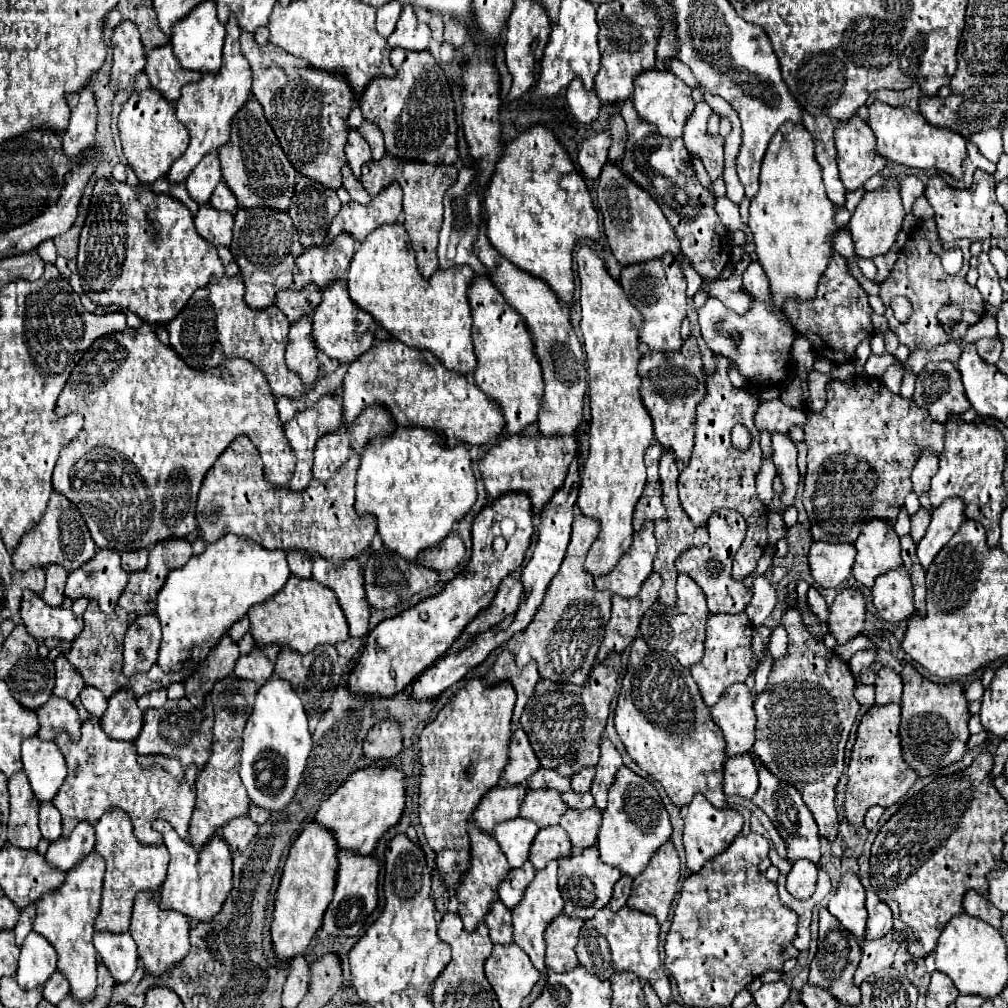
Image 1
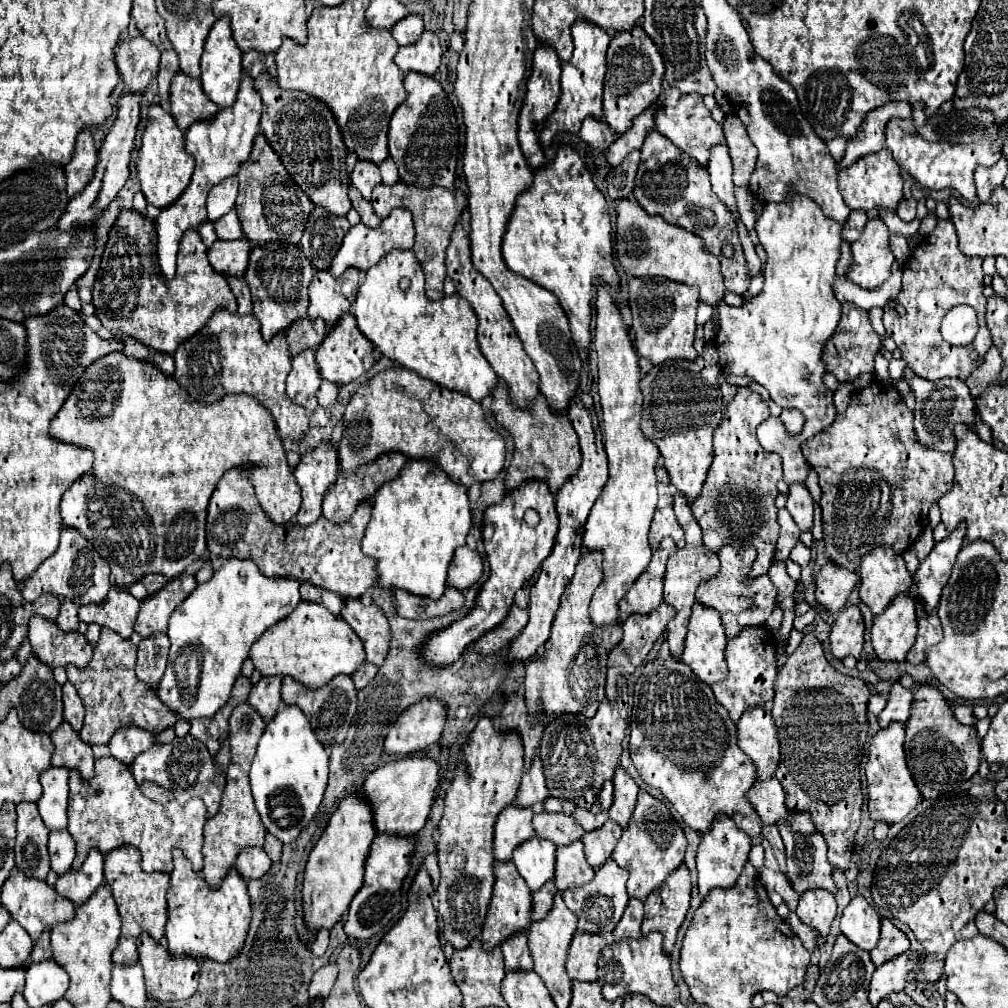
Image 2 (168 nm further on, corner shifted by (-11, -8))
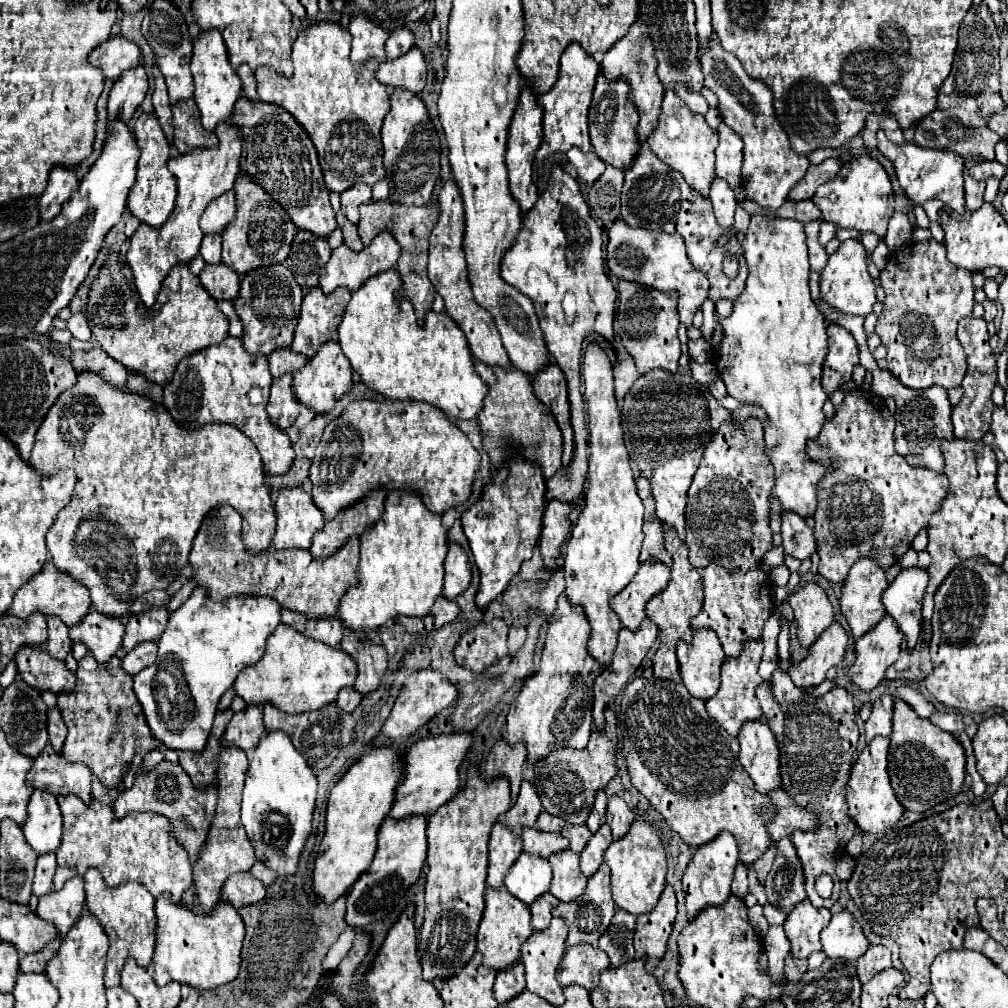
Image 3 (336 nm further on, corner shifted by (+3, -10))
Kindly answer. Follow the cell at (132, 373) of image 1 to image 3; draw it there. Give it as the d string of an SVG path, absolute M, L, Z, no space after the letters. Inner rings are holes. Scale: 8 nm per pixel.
M80 371L76 385L68 391L64 391L64 395L60 395L60 399L56 399L56 403L50 407L50 411L46 413L38 433L36 433L36 443L30 455L30 465L36 467L36 471L40 471L42 475L52 475L58 473L64 467L72 467L76 471L76 489L72 493L70 503L60 511L60 515L56 517L54 525L50 527L48 535L46 535L46 543L52 555L52 561L56 563L56 567L60 567L60 571L70 573L74 579L82 581L86 587L90 587L90 597L92 597L92 609L104 613L104 615L114 615L114 617L122 617L126 611L130 611L130 603L138 597L142 597L146 591L150 589L168 589L168 585L176 579L176 575L182 571L182 567L188 563L188 553L192 547L192 539L204 519L204 515L222 503L232 505L242 517L242 541L246 545L248 551L258 553L270 547L272 543L272 535L276 531L276 511L274 511L274 503L270 497L270 489L266 485L266 475L264 475L264 467L260 463L260 453L256 451L256 447L252 447L252 439L248 439L238 427L232 427L232 423L208 423L204 427L198 429L184 429L182 425L178 425L172 415L168 413L166 407L156 405L150 397L140 395L140 393L132 393L126 391L122 387L116 387L108 381L104 381L100 377L100 373L94 371ZM96 521L104 521L104 525L118 525L122 529L124 537L96 537Z

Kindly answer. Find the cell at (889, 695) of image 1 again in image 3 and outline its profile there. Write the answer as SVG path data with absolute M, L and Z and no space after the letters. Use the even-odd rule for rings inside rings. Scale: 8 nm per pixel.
M882 695L880 699L874 701L872 715L864 723L866 741L872 741L878 735L890 737L890 733L892 733L892 707L894 707L892 695Z

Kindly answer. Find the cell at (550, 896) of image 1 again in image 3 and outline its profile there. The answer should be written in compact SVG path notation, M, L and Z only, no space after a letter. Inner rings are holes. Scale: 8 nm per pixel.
M554 917L548 931L534 931L530 935L530 939L524 941L524 947L522 947L522 963L526 967L526 989L536 993L538 997L546 999L550 1005L554 1007L560 1007L564 1003L564 995L562 995L562 987L558 987L558 981L556 981L556 967L566 951L566 935L568 935L568 927L564 923L564 919L560 917Z

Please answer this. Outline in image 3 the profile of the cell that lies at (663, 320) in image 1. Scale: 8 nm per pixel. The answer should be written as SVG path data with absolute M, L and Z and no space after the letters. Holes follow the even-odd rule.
M620 281L618 283L618 307L616 307L616 317L614 317L614 333L616 337L622 341L624 349L628 351L628 355L634 357L638 373L644 375L650 369L666 369L666 371L676 371L678 369L678 359L680 359L680 341L678 341L678 293L670 291L656 291L656 289L638 289L638 283L630 283L630 281Z

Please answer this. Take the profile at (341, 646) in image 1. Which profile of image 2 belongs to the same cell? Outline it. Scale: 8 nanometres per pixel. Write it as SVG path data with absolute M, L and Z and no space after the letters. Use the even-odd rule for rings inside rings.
M366 663L366 665L358 667L358 671L352 675L356 689L362 689L364 685L368 685L368 683L374 679L376 671L378 671L378 667L376 667L376 665L370 665L370 663Z

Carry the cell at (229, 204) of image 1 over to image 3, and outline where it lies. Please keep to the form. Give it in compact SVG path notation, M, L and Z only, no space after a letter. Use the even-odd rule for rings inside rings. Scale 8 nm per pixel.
M204 235L202 245L200 245L200 253L206 263L218 263L220 253L222 253L222 237L220 235Z

